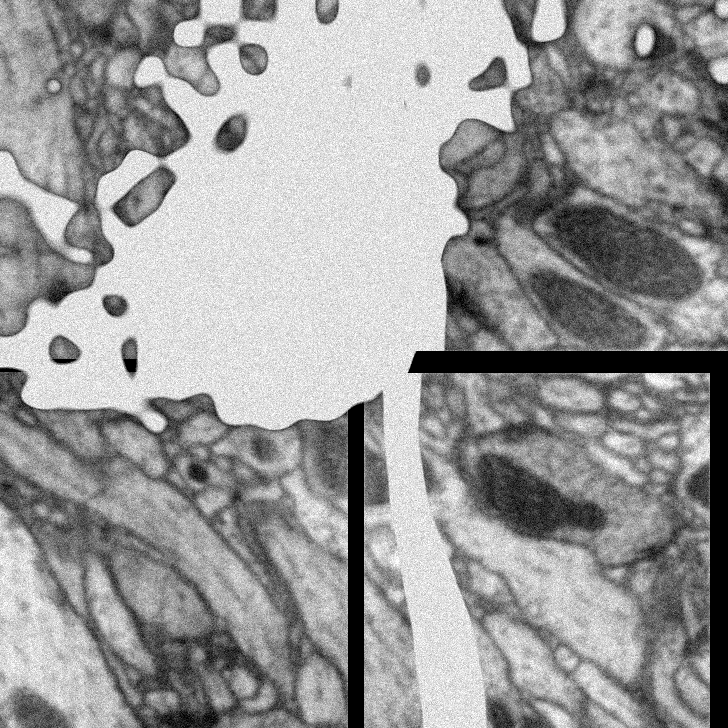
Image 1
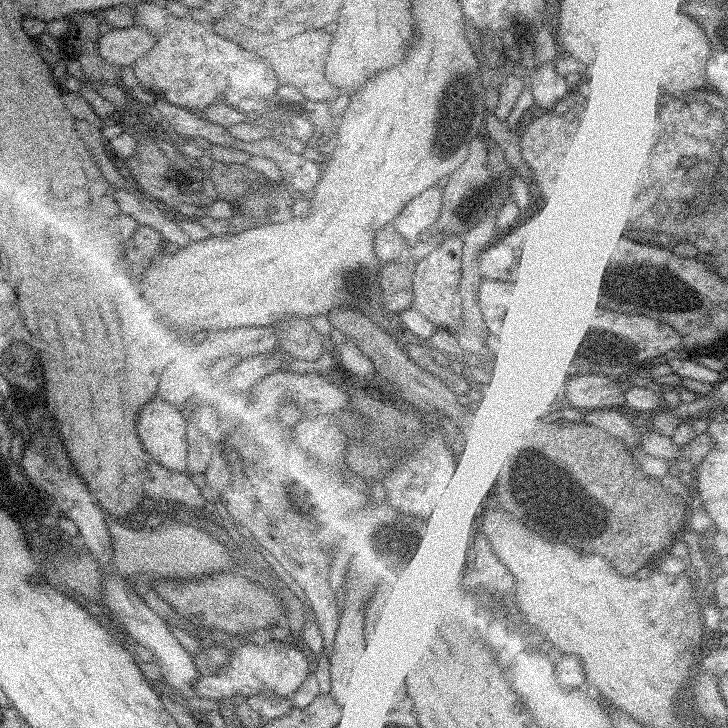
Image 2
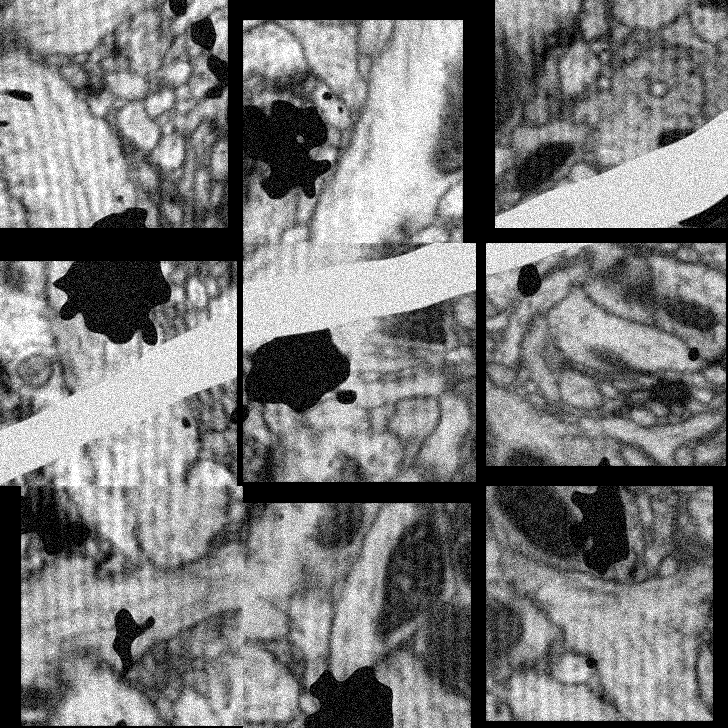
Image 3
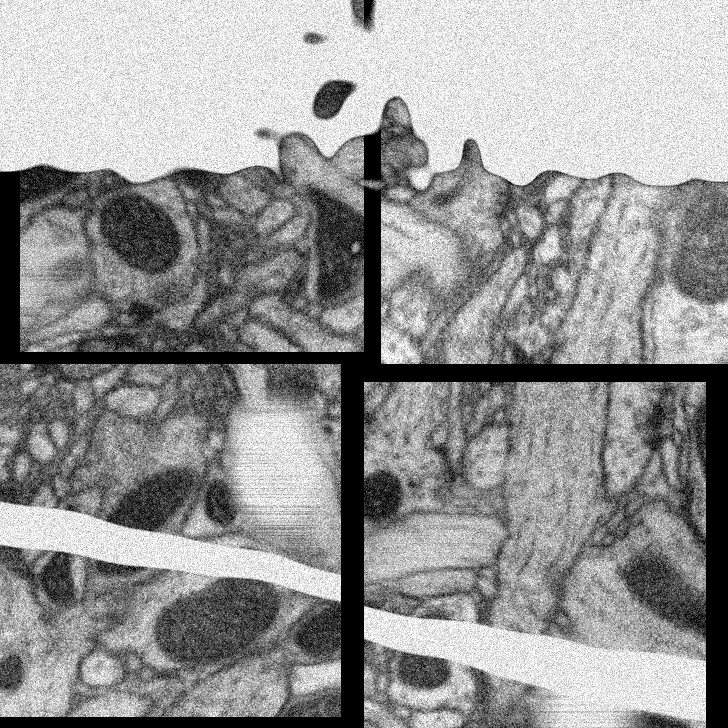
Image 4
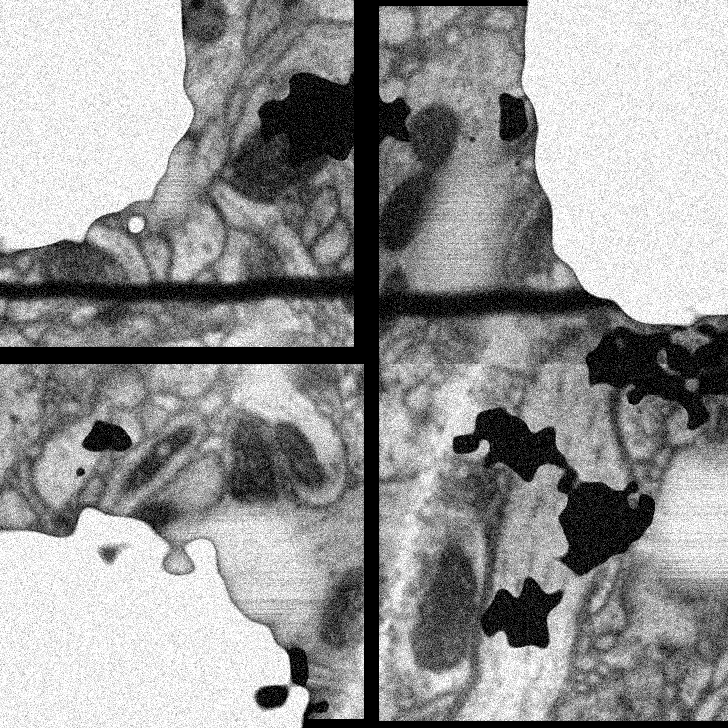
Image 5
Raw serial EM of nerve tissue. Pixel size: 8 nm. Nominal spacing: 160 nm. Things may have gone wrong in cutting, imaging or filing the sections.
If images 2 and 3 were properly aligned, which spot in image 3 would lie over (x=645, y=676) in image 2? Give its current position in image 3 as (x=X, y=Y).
(x=642, y=676)

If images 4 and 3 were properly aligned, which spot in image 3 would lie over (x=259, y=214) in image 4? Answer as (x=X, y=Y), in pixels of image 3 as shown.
(x=499, y=205)

